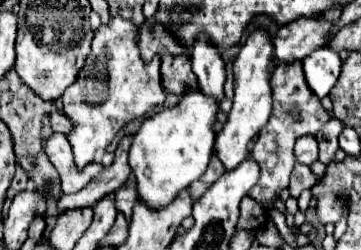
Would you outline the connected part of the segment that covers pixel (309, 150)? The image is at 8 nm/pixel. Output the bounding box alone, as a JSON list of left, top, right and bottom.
[296,134,318,166]

